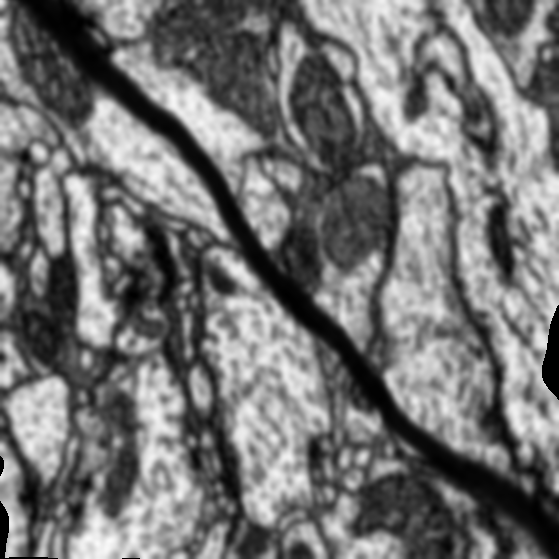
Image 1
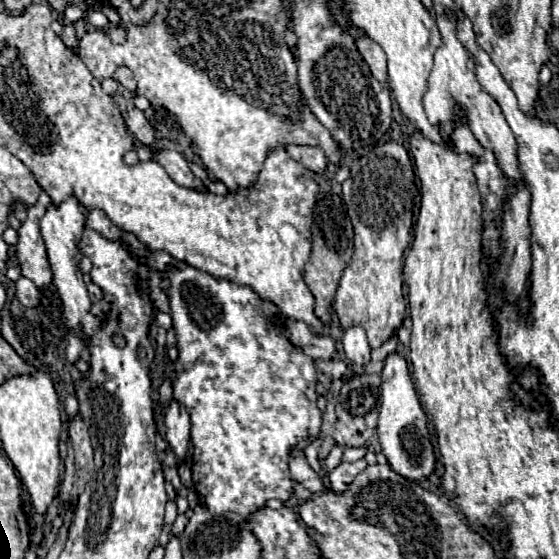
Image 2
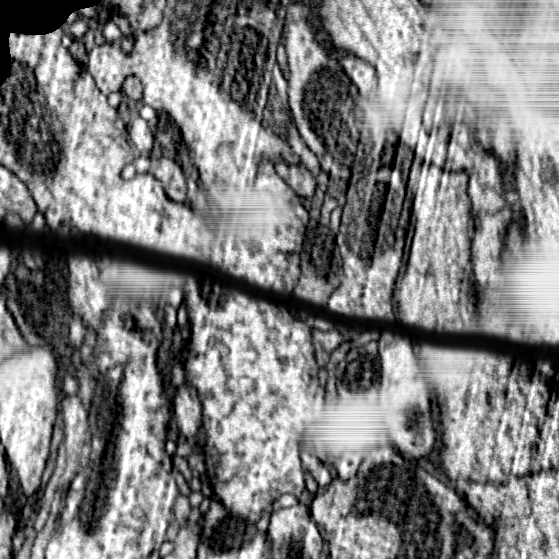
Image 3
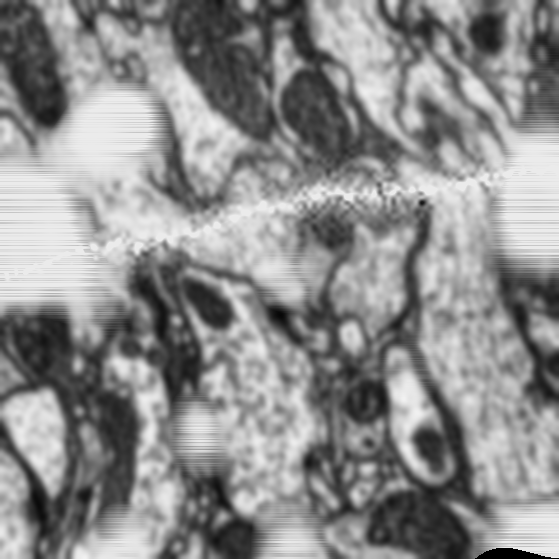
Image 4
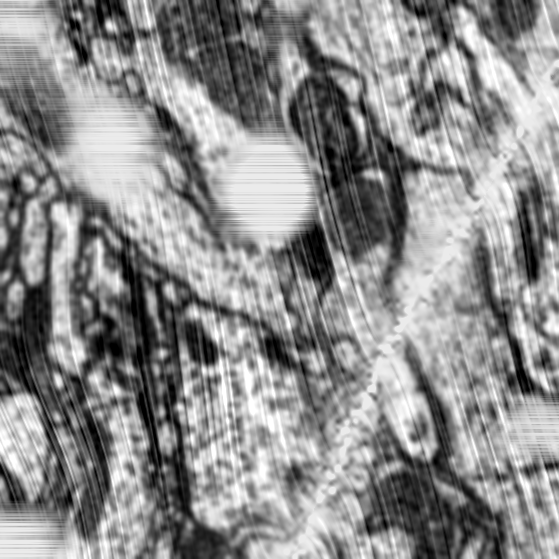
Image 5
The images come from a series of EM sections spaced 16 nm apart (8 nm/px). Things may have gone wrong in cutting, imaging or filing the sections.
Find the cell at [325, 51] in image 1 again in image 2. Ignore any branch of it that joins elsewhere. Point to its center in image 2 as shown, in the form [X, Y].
[373, 55]

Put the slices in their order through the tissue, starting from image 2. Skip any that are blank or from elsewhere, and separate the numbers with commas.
2, 4, 3, 5, 1

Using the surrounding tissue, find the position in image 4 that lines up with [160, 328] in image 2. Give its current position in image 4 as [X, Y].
[173, 329]

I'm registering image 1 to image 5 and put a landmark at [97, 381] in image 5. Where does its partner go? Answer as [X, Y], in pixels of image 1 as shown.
[123, 341]

